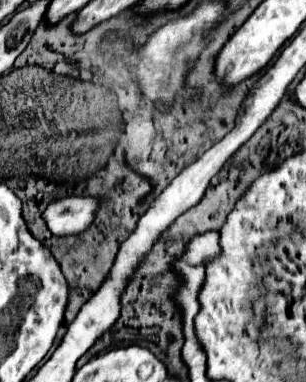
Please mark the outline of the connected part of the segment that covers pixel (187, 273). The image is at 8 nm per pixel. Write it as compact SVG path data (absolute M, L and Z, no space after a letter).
M209 231L203 235L197 235L187 253L177 261L177 271L183 275L183 287L181 289L201 289L205 283L205 261L215 259L221 255L219 245L219 231Z

